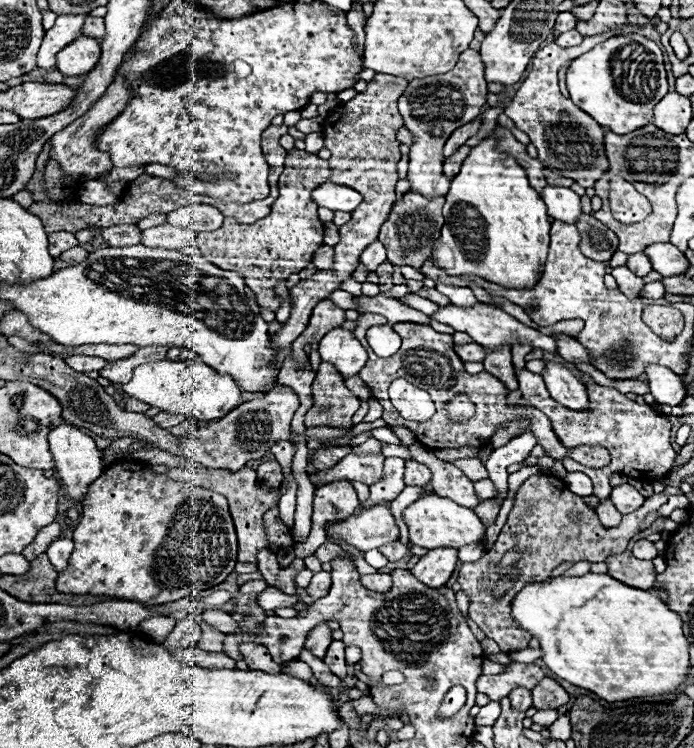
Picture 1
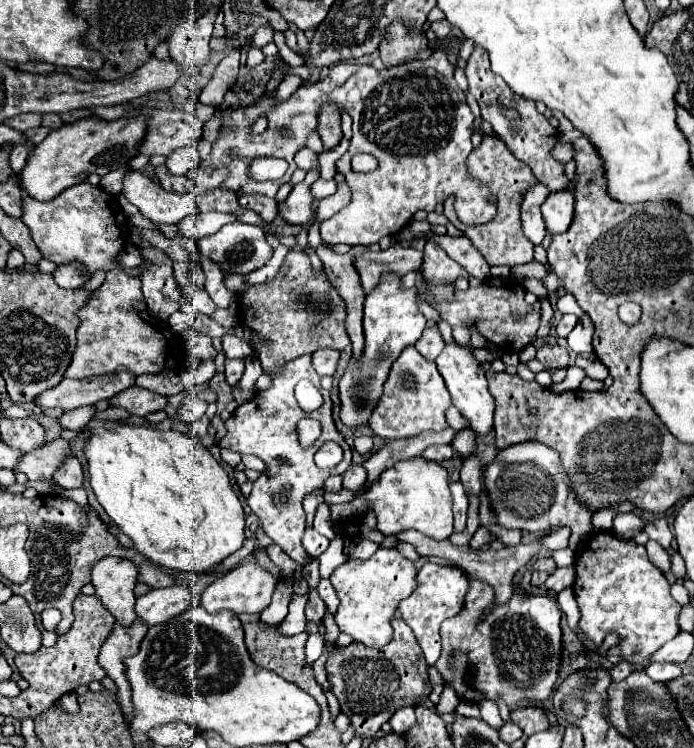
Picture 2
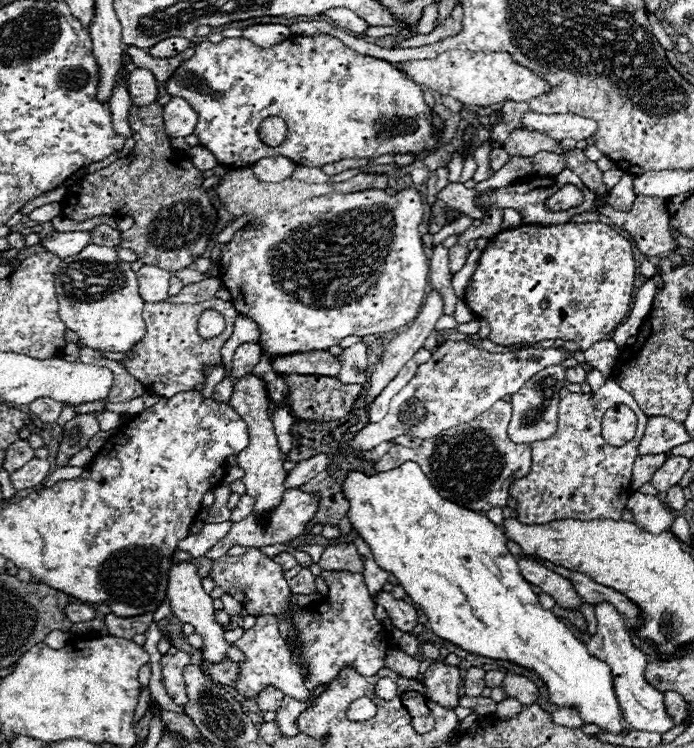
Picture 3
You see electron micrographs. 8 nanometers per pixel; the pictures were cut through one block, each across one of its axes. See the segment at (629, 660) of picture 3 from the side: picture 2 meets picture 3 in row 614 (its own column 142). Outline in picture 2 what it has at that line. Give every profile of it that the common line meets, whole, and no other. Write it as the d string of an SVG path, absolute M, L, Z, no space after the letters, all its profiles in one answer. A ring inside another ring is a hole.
M176 584L168 588L156 588L150 590L148 594L140 596L134 604L136 616L152 626L152 624L162 624L168 622L170 618L178 616L190 606L190 590L186 584Z

